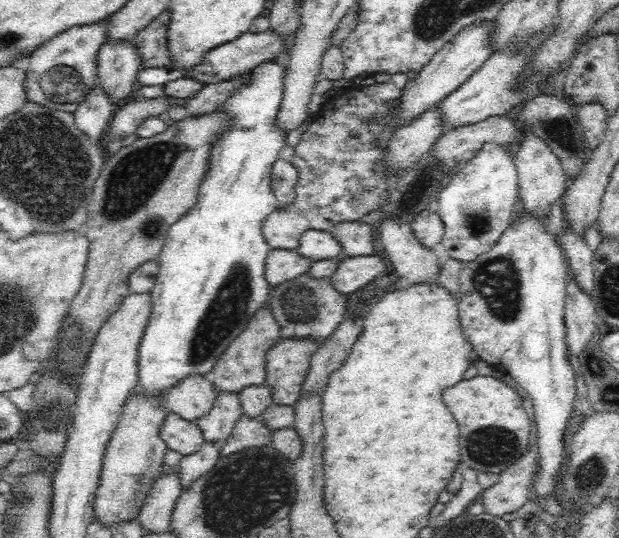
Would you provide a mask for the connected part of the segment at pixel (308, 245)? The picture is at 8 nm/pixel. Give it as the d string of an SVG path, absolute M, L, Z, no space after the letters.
M309 229L301 235L297 252L311 261L330 260L341 256L341 244L331 232Z

